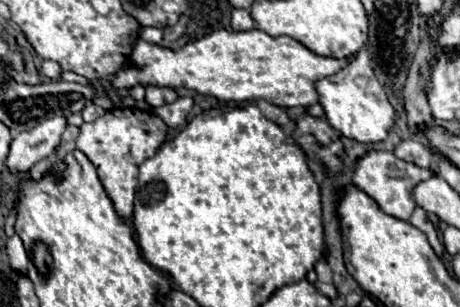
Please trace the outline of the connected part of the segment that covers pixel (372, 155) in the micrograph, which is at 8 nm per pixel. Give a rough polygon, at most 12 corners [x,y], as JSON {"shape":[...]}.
{"shape":[[390,151],[356,159],[352,181],[408,221],[412,187],[434,175]]}

